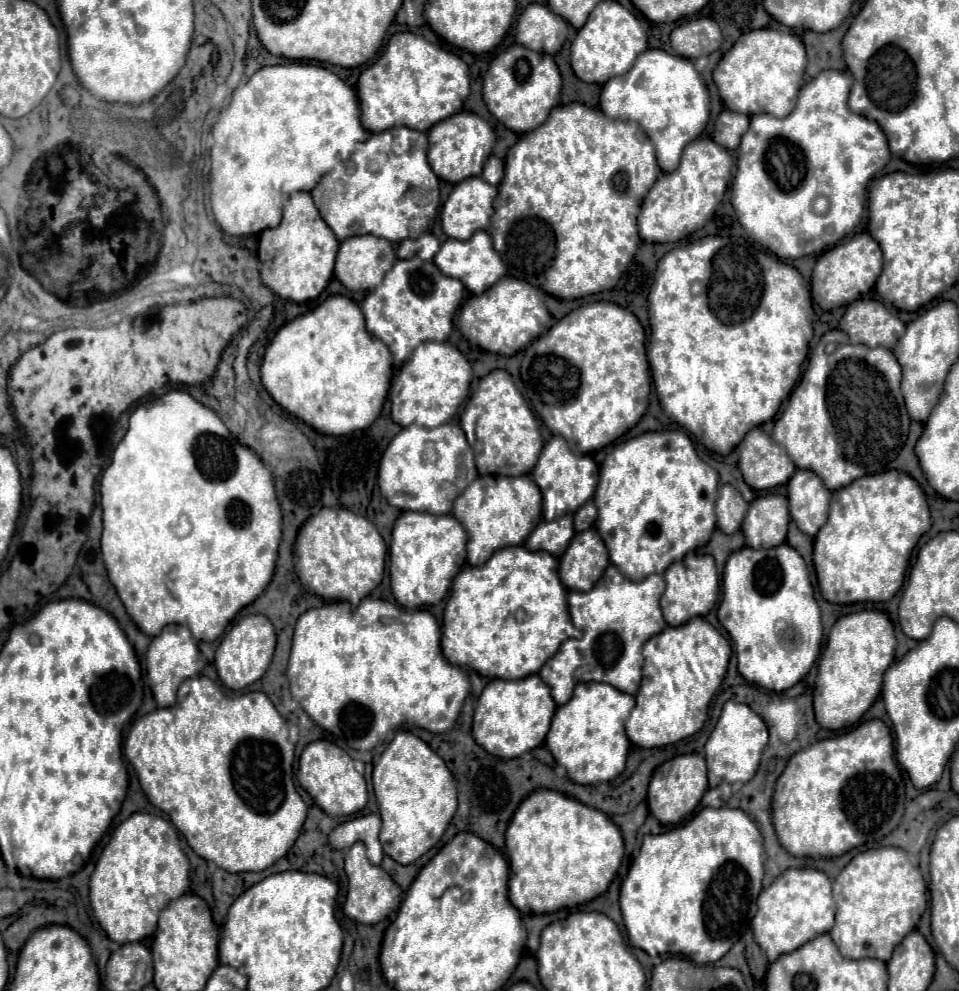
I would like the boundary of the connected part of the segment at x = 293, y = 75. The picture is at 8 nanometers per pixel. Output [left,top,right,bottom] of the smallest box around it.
[210,63,370,237]

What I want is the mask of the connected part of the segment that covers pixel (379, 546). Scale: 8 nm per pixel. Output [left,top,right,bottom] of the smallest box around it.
[296,507,386,607]

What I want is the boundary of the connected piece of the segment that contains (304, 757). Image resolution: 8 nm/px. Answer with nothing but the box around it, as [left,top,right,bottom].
[296,741,368,817]

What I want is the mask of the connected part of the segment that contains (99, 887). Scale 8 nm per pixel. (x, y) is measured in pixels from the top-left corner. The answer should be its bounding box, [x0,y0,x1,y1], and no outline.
[90,813,190,943]

